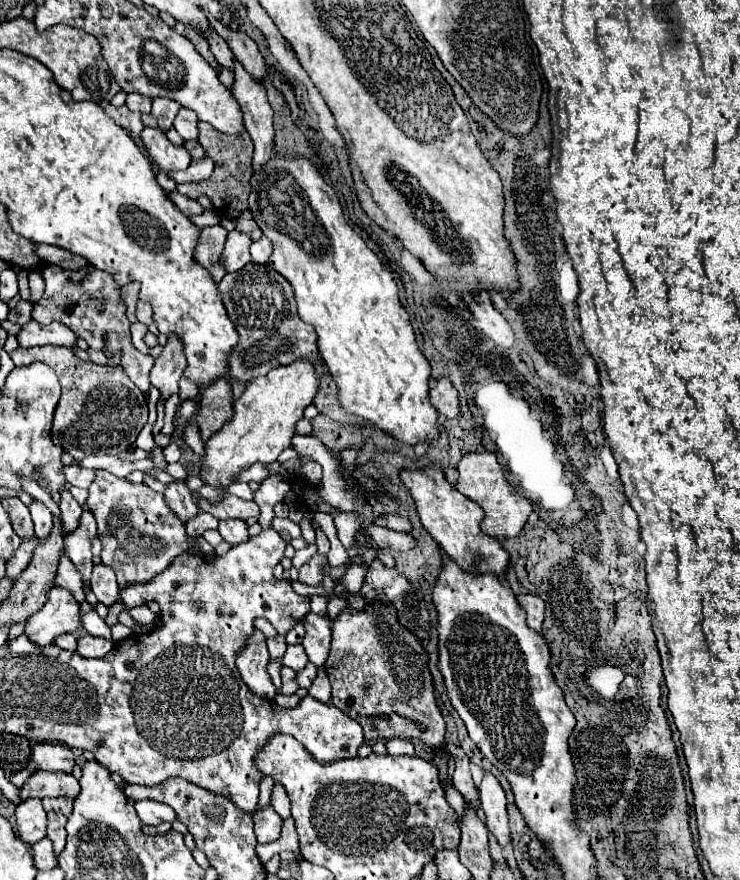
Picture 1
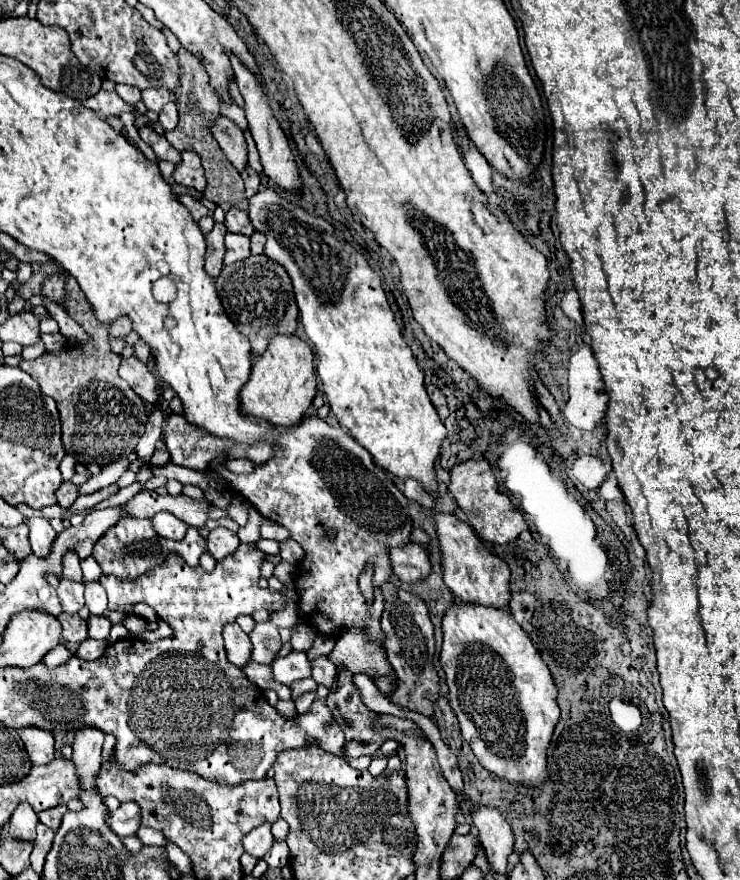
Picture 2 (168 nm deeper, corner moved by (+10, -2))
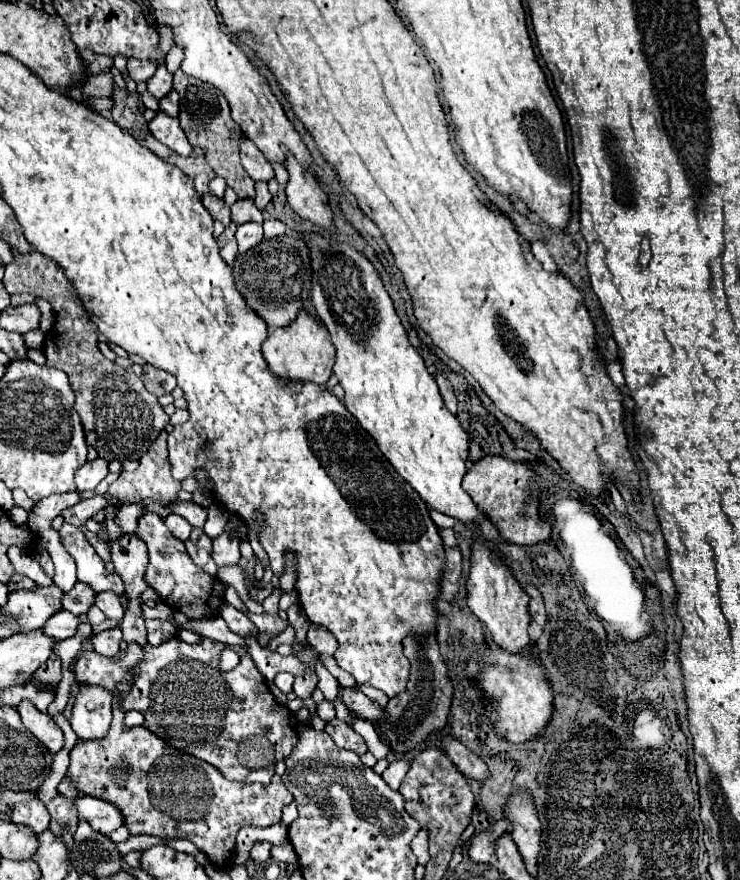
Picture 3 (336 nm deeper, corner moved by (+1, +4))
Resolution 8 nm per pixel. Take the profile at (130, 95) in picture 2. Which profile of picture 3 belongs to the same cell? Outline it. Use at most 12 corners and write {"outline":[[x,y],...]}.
{"outline":[[127,59],[127,71],[137,83],[153,75],[157,63]]}

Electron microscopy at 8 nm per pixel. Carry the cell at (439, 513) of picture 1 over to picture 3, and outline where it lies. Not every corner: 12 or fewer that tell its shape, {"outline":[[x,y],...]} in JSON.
{"outline":[[473,545],[467,605],[497,647],[531,645],[529,595]]}

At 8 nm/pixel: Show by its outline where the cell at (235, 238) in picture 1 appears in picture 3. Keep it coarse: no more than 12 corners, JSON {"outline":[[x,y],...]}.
{"outline":[[261,223],[237,227],[239,253],[249,251],[263,239]]}

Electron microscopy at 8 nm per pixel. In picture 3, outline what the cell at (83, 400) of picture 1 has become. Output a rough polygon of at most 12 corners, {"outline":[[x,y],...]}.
{"outline":[[57,263],[5,267],[7,293],[49,301],[47,367],[69,375],[87,445],[139,459],[169,415],[99,331]]}

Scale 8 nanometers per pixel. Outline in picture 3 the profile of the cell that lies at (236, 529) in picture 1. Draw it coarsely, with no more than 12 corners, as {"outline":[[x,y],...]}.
{"outline":[[221,533],[213,541],[217,567],[235,565],[241,559],[235,533]]}

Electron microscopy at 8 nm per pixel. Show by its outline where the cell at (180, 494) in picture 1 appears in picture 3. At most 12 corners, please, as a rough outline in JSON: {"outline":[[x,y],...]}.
{"outline":[[171,513],[165,525],[179,541],[189,539],[191,527],[183,517]]}

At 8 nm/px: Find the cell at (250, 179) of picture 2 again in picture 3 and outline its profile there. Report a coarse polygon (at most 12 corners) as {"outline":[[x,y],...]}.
{"outline":[[257,183],[255,205],[265,209],[271,201],[267,183]]}

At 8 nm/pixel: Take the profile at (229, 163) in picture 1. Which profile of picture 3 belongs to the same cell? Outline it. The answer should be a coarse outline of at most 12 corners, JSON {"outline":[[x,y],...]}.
{"outline":[[173,75],[179,123],[239,199],[255,181],[239,161],[243,131],[219,89]]}

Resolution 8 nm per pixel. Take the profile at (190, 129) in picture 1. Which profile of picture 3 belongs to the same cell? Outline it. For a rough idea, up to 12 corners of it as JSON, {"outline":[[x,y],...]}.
{"outline":[[175,89],[159,101],[159,109],[171,117],[179,115]]}

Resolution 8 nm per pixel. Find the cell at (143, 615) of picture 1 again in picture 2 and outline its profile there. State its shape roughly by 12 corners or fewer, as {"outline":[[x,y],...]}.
{"outline":[[130,613],[124,617],[122,625],[134,633],[140,635],[144,631],[142,617]]}

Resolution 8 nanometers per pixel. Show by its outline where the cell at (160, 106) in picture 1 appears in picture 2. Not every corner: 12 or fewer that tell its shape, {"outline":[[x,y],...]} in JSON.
{"outline":[[144,89],[142,101],[150,111],[170,101],[166,89]]}

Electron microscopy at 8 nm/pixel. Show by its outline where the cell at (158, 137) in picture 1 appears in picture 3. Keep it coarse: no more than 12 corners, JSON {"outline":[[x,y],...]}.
{"outline":[[163,111],[149,121],[157,141],[187,157],[193,149],[179,121]]}

